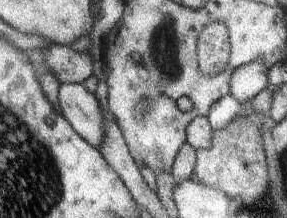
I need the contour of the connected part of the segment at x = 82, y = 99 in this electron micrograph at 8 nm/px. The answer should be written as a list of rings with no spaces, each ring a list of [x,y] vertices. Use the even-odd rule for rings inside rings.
[[[64,83],[60,87],[59,99],[62,113],[77,132],[101,151],[107,131],[105,114],[97,96],[89,92],[84,83]]]

